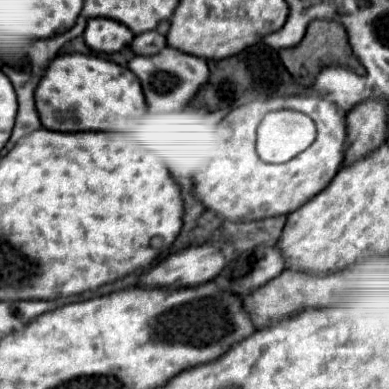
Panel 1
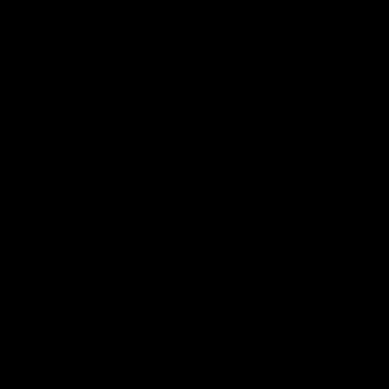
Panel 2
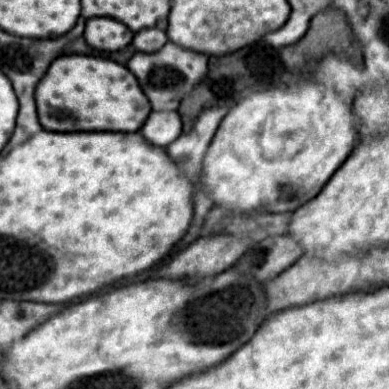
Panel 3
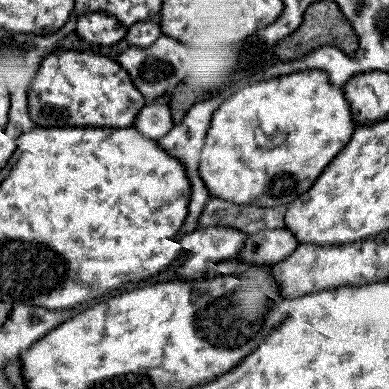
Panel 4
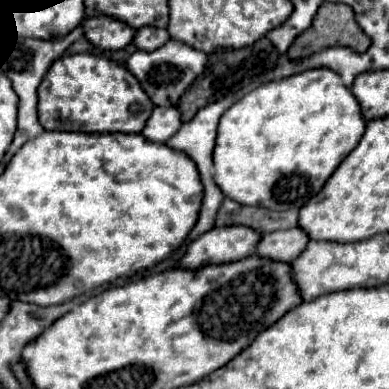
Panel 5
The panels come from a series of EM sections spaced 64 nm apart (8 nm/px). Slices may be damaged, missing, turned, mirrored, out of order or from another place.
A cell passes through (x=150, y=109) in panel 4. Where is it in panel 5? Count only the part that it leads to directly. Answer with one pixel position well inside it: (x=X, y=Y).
(x=165, y=122)

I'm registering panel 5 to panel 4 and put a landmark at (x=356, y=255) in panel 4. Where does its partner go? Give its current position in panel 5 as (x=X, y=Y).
(x=364, y=260)

